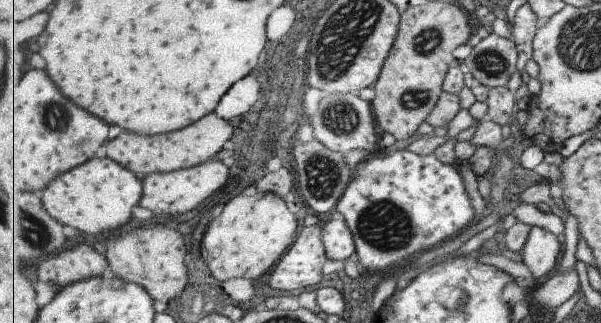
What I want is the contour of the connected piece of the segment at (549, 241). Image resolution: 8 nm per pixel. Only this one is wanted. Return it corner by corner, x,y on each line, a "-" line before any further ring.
533,226
521,255
532,277
543,279
555,269
561,251
563,249
561,249
557,235

